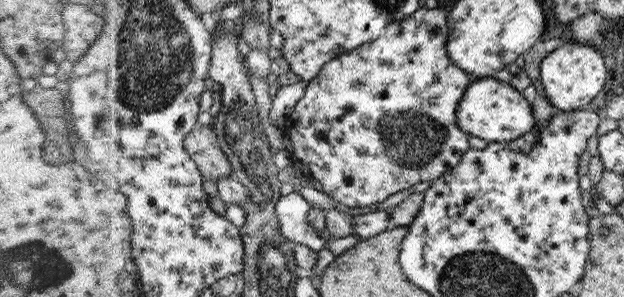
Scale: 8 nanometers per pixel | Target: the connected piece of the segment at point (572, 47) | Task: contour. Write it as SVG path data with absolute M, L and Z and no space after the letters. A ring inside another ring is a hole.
M563 40L562 45L550 52L540 64L540 79L548 101L562 111L576 111L587 106L603 88L607 80L607 69L596 48Z

